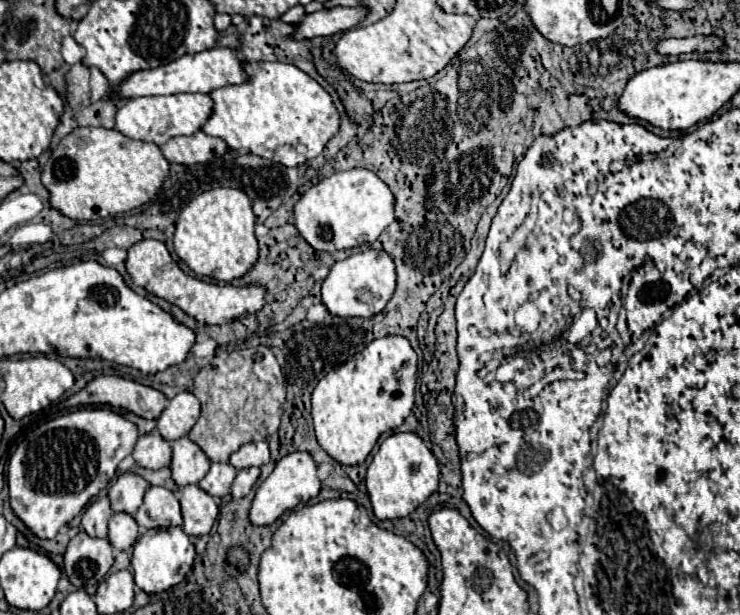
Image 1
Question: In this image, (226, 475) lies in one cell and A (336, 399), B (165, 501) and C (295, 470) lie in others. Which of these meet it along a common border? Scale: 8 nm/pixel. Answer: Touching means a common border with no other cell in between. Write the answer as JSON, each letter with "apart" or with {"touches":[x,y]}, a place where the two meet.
{"A":"apart","B":"apart","C":"apart"}

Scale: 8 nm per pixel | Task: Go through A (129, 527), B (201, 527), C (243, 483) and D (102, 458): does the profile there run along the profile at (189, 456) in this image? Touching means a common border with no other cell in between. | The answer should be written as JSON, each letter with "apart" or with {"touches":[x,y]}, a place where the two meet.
{"A":"apart","B":{"touches":[189,484]},"C":"apart","D":"apart"}

